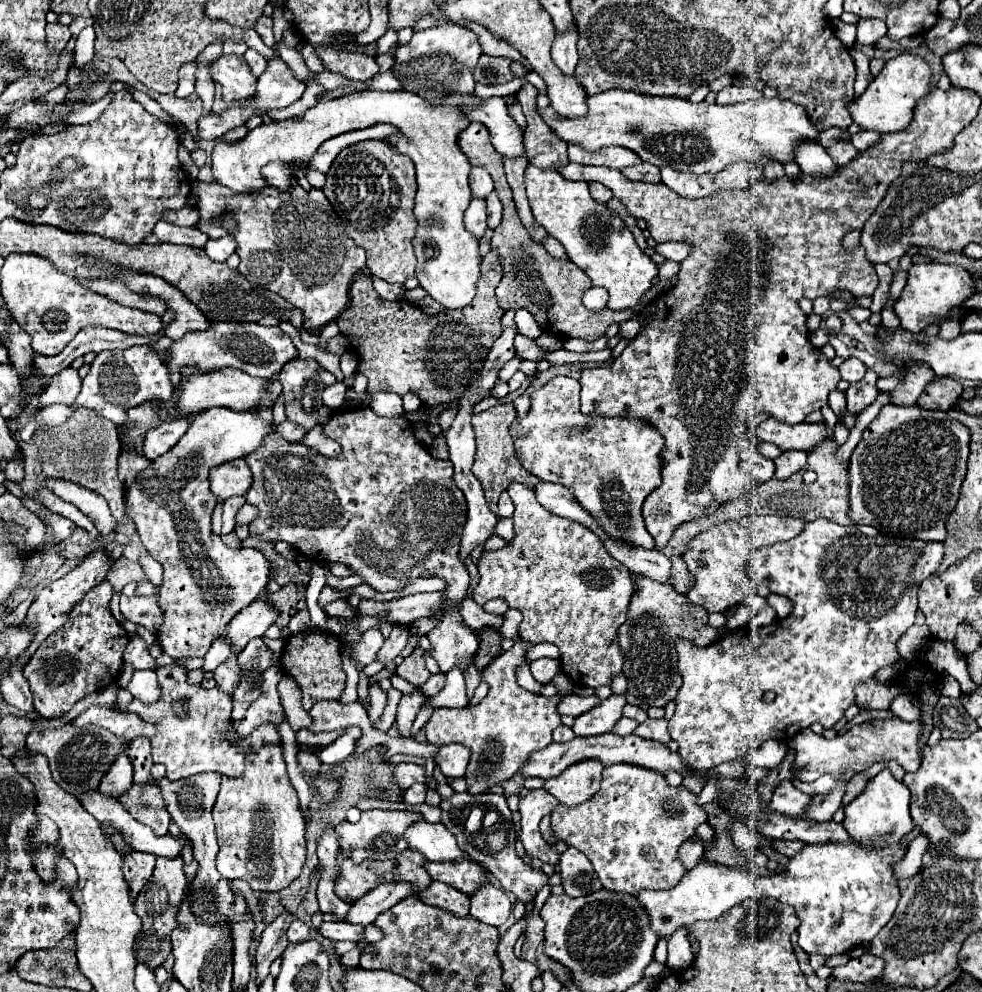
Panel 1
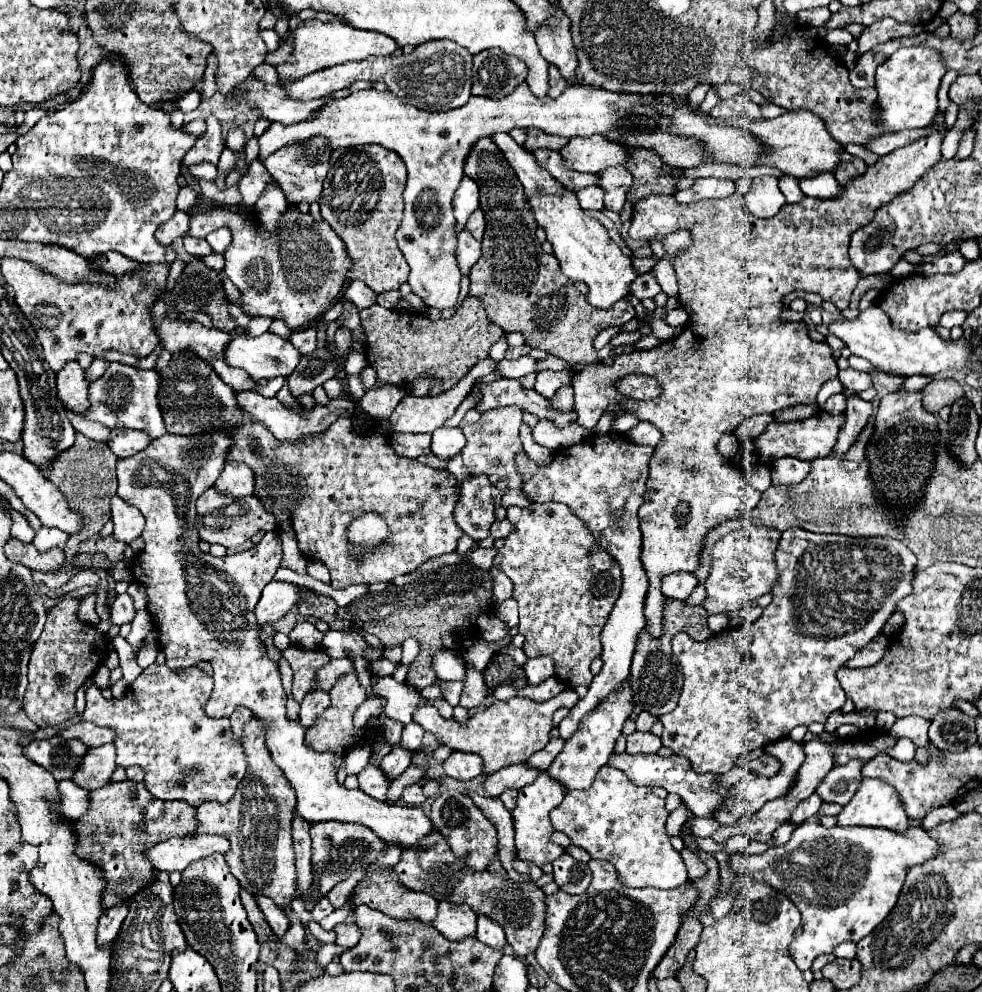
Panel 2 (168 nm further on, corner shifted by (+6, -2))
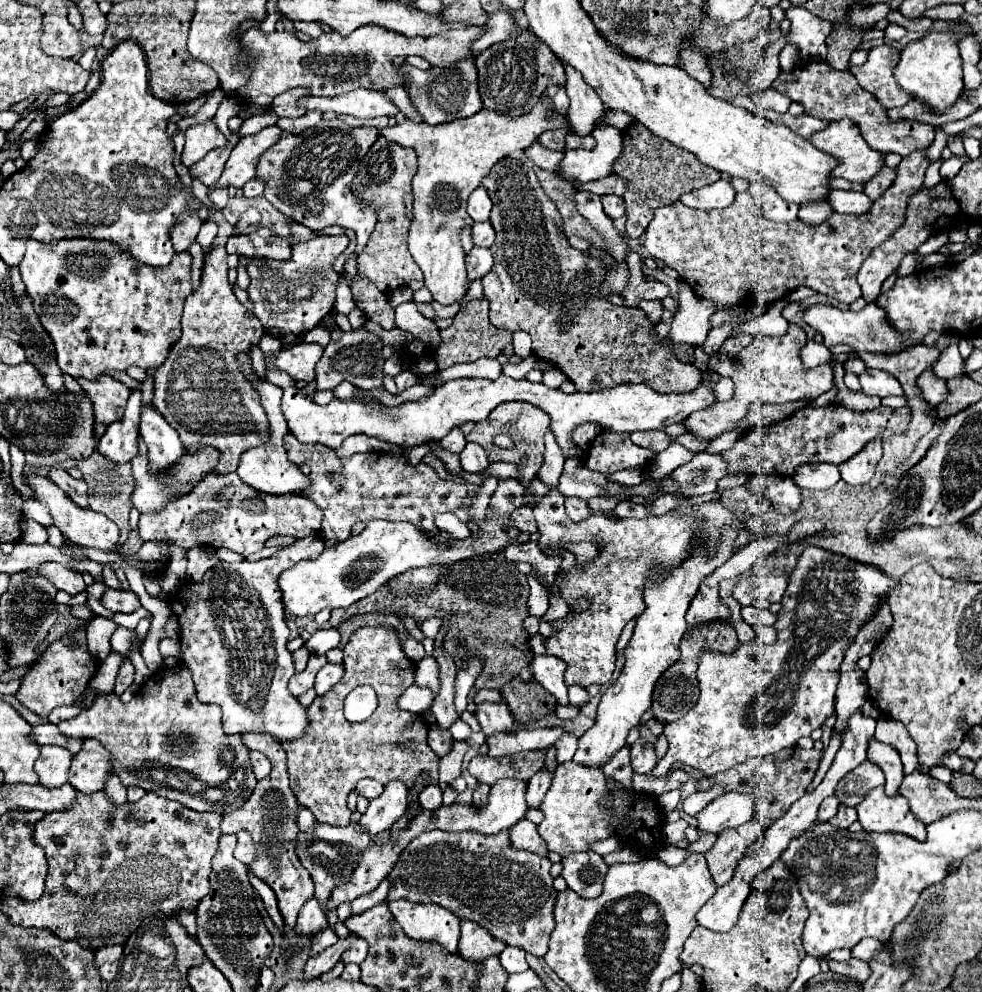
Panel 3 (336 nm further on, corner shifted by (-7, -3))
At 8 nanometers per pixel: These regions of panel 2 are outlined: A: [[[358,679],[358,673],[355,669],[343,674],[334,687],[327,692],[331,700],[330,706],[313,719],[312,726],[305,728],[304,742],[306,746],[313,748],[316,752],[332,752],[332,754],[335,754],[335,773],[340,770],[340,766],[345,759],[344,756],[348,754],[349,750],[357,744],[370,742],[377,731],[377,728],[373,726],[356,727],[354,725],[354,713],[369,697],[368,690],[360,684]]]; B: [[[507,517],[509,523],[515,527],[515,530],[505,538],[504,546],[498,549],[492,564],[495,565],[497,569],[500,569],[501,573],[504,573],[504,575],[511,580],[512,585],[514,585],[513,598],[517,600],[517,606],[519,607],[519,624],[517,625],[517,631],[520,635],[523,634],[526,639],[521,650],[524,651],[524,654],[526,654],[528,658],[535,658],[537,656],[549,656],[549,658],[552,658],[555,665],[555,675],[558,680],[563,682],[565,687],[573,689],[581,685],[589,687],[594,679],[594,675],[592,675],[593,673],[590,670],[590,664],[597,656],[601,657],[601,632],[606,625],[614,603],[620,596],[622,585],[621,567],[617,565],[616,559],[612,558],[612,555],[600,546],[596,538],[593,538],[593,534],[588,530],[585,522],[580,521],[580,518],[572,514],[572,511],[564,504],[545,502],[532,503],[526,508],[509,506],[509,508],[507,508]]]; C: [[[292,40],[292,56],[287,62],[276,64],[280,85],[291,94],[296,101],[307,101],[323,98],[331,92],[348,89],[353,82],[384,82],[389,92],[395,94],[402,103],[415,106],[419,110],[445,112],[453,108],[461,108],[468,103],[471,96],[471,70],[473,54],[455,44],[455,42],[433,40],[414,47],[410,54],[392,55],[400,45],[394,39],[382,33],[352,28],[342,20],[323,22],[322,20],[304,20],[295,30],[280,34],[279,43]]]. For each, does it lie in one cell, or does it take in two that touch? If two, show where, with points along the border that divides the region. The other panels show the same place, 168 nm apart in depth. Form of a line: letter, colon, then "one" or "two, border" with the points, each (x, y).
A: one
B: one
C: two, border (391, 55), (371, 55), (363, 59), (345, 61), (308, 73), (283, 85)

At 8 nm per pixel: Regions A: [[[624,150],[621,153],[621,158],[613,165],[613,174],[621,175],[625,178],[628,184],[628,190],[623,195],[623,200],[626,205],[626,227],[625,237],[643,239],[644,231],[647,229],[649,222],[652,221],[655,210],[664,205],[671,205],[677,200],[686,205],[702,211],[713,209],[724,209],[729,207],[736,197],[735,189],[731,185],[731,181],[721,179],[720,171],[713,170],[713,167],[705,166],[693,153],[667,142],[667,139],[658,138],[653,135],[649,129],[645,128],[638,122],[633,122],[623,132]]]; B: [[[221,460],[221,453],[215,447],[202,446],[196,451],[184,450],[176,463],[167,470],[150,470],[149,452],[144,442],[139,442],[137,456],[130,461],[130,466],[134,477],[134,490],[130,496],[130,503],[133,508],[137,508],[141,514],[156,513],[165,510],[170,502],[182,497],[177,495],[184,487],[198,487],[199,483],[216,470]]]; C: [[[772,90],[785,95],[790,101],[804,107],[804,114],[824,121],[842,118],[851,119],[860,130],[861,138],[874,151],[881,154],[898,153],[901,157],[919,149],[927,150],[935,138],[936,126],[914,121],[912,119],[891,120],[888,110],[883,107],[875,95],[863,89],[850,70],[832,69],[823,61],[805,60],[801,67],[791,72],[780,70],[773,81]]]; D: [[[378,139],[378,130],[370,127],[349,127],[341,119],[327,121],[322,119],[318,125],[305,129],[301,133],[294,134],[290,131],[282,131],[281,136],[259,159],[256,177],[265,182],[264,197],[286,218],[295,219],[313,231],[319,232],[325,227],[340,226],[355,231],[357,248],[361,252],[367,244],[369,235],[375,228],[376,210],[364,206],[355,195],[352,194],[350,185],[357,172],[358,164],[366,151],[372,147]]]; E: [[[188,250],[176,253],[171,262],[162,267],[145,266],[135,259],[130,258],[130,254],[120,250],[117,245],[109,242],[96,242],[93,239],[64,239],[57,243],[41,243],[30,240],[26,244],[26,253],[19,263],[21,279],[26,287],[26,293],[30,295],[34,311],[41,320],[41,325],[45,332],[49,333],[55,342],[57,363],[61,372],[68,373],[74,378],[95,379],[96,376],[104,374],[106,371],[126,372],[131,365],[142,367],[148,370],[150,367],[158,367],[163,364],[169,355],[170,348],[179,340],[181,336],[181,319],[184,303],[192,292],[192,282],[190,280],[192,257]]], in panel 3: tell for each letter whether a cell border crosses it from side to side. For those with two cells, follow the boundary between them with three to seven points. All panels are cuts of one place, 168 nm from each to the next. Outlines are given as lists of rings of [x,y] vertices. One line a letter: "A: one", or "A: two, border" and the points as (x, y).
A: two, border (720, 179), (686, 192), (680, 199)
B: one
C: one
D: one
E: one

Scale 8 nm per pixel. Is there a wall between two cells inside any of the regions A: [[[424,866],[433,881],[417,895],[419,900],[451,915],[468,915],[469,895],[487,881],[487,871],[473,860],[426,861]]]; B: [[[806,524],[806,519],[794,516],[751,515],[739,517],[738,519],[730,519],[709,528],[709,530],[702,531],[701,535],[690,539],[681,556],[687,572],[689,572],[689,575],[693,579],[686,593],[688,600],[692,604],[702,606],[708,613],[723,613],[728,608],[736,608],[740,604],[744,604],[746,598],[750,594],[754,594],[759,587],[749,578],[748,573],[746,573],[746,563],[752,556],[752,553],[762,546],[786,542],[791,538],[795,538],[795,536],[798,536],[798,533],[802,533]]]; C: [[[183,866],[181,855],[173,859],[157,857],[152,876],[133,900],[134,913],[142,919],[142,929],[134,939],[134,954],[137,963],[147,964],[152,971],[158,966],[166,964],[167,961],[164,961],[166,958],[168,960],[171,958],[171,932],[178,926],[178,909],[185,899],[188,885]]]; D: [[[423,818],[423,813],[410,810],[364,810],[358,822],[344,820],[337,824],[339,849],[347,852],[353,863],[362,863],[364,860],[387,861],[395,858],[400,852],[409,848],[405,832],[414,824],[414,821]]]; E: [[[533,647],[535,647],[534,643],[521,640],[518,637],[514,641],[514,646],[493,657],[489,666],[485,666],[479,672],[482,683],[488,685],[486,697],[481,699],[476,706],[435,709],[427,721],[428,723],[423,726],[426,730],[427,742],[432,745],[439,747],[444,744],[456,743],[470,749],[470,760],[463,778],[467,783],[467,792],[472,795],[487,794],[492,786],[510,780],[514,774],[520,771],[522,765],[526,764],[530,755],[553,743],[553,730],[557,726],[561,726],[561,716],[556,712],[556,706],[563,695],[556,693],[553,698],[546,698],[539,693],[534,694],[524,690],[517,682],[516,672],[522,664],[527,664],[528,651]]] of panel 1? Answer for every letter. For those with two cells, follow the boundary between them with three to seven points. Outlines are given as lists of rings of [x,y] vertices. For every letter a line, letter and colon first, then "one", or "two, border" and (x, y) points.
A: two, border (433, 881), (437, 880), (448, 883), (468, 895)
B: one
C: one
D: one
E: one

